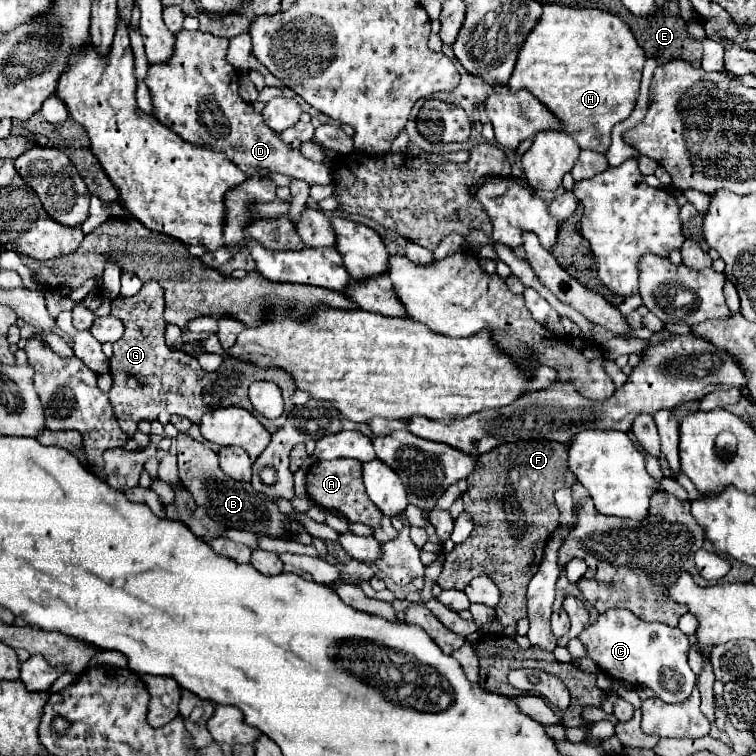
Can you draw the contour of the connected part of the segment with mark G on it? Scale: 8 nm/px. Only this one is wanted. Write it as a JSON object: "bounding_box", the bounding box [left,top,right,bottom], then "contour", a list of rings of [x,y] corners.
{"bounding_box":[109,280,295,436],"contour":[[[149,280],[143,284],[143,288],[131,296],[131,298],[115,298],[111,300],[111,316],[119,318],[125,326],[125,334],[121,336],[121,340],[117,344],[113,344],[113,356],[109,360],[109,370],[113,376],[113,388],[109,390],[109,400],[111,406],[115,408],[115,416],[119,420],[119,426],[133,436],[135,426],[139,424],[139,420],[155,420],[159,416],[159,412],[169,412],[169,414],[179,414],[189,418],[193,424],[201,422],[201,416],[213,408],[225,408],[225,406],[241,406],[251,410],[249,398],[247,398],[247,388],[253,380],[271,380],[281,388],[283,400],[285,400],[285,412],[289,412],[293,408],[291,404],[291,394],[295,392],[295,384],[293,378],[289,374],[285,374],[285,370],[277,370],[277,368],[269,368],[269,370],[261,370],[253,364],[245,364],[237,358],[229,358],[223,360],[219,370],[215,372],[203,372],[197,358],[185,354],[183,350],[169,350],[163,338],[163,330],[165,330],[165,318],[163,318],[163,290],[157,282]]]}

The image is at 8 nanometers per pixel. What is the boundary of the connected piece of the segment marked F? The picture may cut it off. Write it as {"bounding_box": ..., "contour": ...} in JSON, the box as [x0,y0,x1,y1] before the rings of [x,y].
{"bounding_box":[437,438,577,626],"contour":[[[541,438],[501,444],[477,458],[477,470],[469,474],[469,488],[463,494],[465,512],[475,526],[471,536],[445,556],[443,574],[437,578],[441,590],[463,590],[475,576],[489,576],[501,590],[497,620],[511,626],[527,618],[525,590],[539,570],[551,532],[557,528],[559,510],[553,494],[577,482],[565,458],[565,444]]]}

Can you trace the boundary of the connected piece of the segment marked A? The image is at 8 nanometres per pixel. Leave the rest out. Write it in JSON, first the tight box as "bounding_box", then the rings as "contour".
{"bounding_box":[307,460,381,528],"contour":[[[331,460],[331,462],[319,462],[315,464],[307,474],[307,494],[309,498],[327,510],[339,510],[347,520],[361,522],[371,528],[379,526],[381,510],[373,506],[373,502],[365,494],[365,486],[361,480],[361,462],[357,460]]]}

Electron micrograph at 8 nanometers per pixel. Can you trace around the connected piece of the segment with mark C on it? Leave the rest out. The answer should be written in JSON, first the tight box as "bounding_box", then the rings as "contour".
{"bounding_box":[579,608,697,702],"contour":[[[613,608],[599,614],[597,622],[581,632],[579,640],[607,676],[623,680],[631,686],[647,686],[655,690],[663,702],[681,702],[689,698],[695,688],[697,676],[687,664],[687,650],[691,648],[691,642],[679,628],[659,622],[649,624],[629,610]]]}

